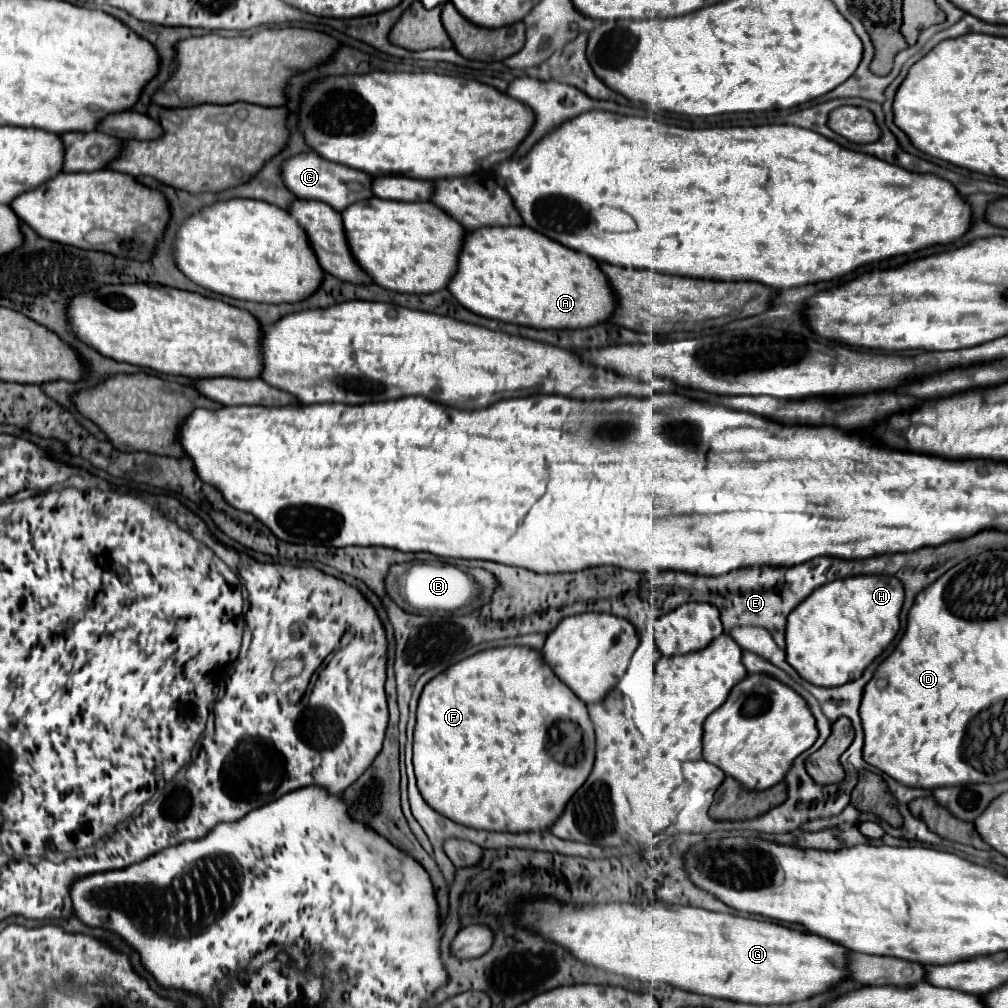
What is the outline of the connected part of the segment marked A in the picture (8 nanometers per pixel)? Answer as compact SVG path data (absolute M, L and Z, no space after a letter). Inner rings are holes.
M510 226L510 228L480 228L468 232L458 272L448 284L448 290L454 298L474 314L494 318L500 322L530 326L530 328L554 328L554 330L576 330L590 328L600 322L606 322L616 312L616 296L610 288L606 274L600 270L600 264L588 254L580 254L562 246L556 240L546 238L544 234L528 226Z

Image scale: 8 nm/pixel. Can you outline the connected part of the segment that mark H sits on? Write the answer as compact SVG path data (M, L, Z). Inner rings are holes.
M854 576L830 582L812 592L796 610L790 612L786 624L786 662L810 684L834 688L862 676L864 668L878 658L894 640L900 624L898 614L904 600L904 588L894 576Z

